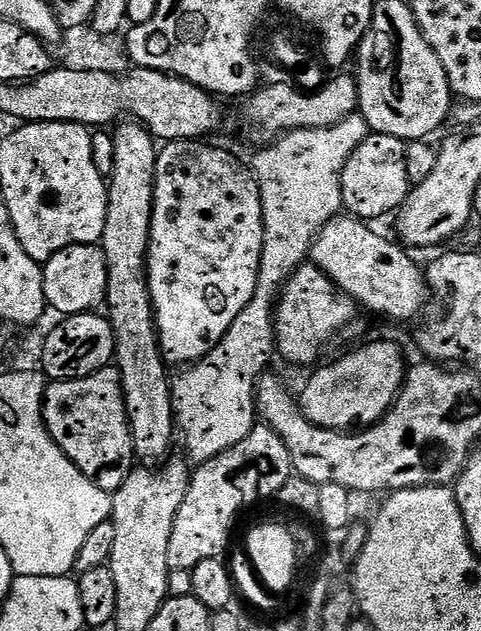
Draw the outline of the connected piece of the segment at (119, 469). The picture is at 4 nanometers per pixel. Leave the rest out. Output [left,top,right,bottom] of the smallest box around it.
[43,366,137,493]

